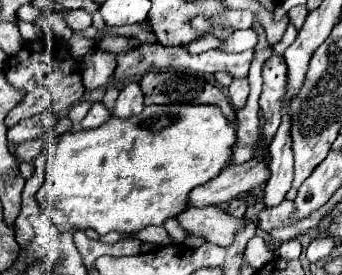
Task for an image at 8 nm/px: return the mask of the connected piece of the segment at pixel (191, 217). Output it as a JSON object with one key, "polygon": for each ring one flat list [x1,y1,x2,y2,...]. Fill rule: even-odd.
{"polygon":[[219,206,205,208,187,208,183,216,177,216,181,228,191,236,201,236,211,244,229,246,239,228,243,228,243,220,229,216]]}

